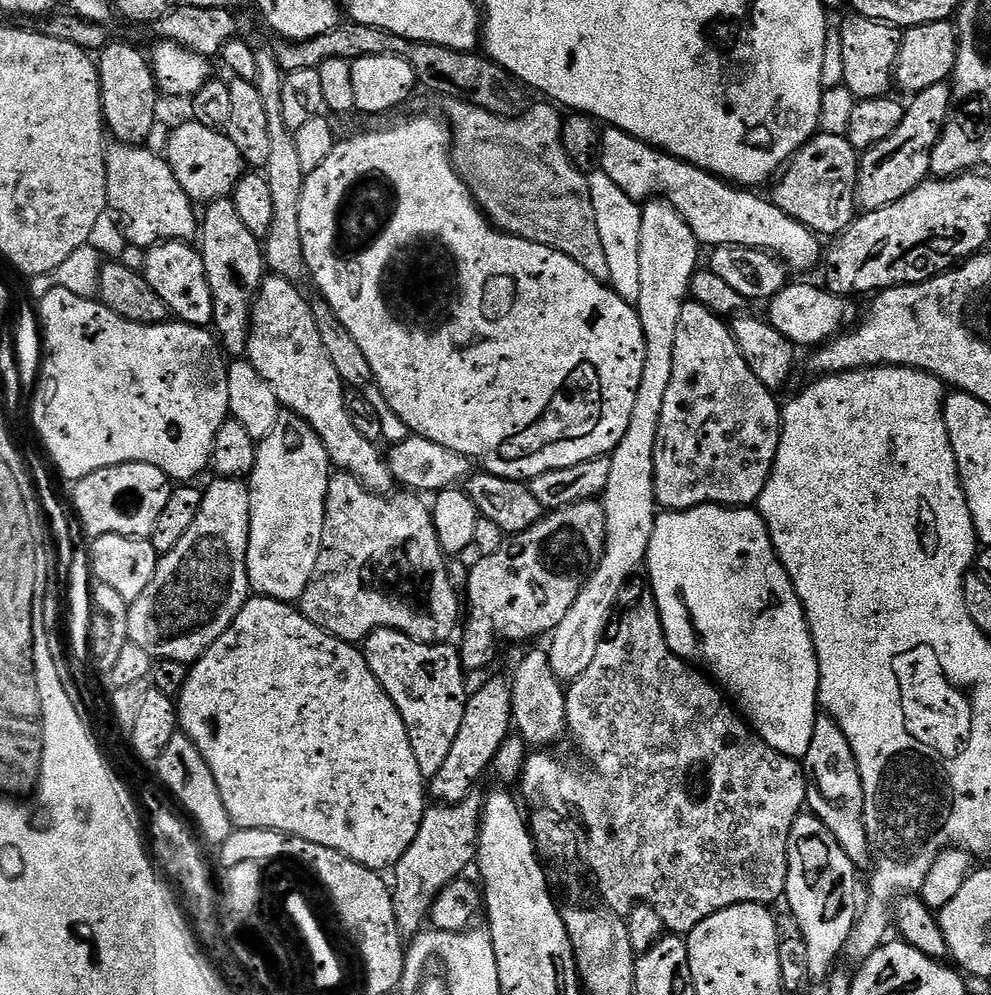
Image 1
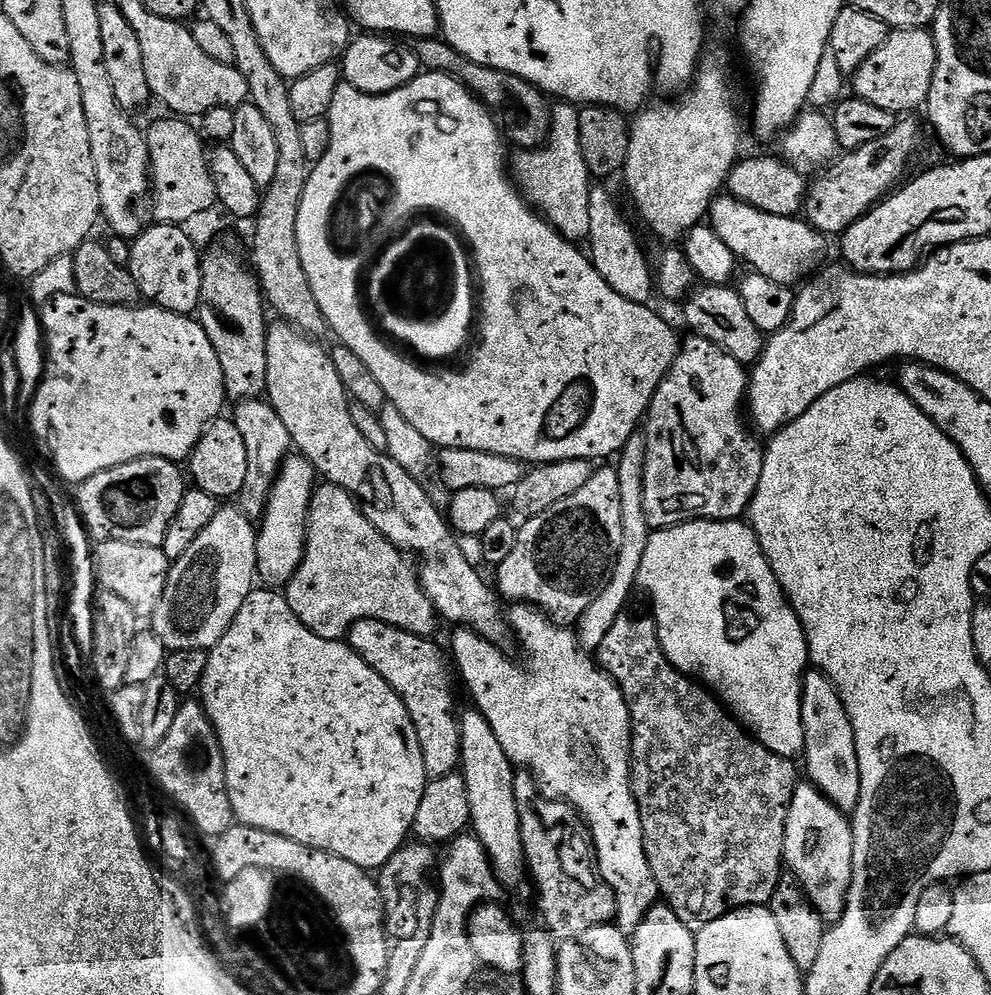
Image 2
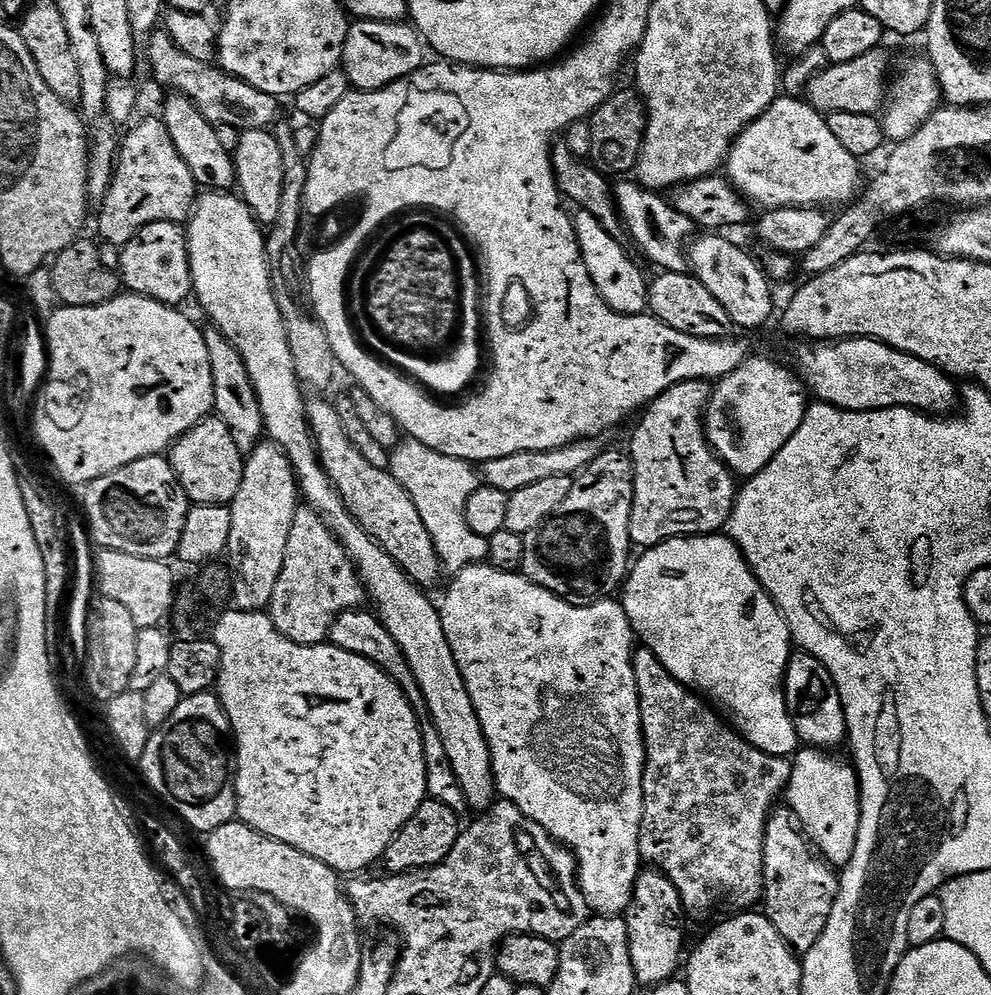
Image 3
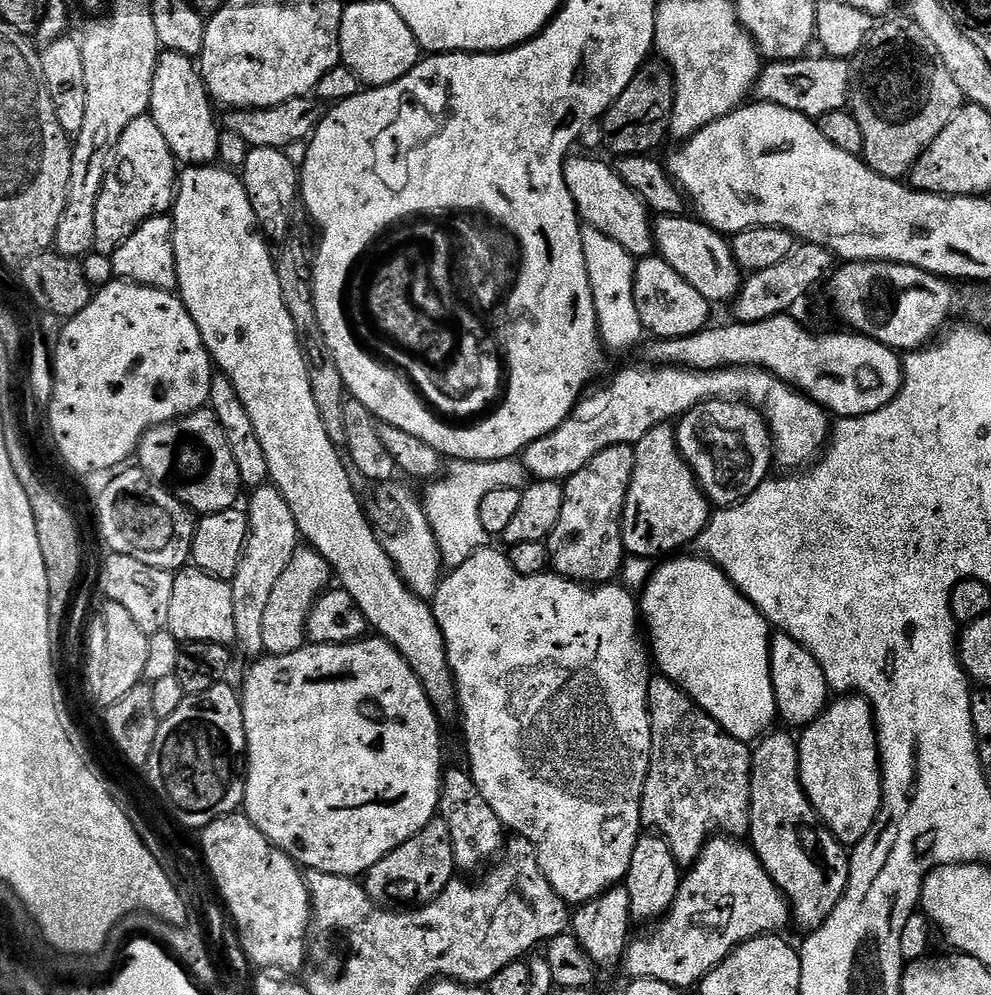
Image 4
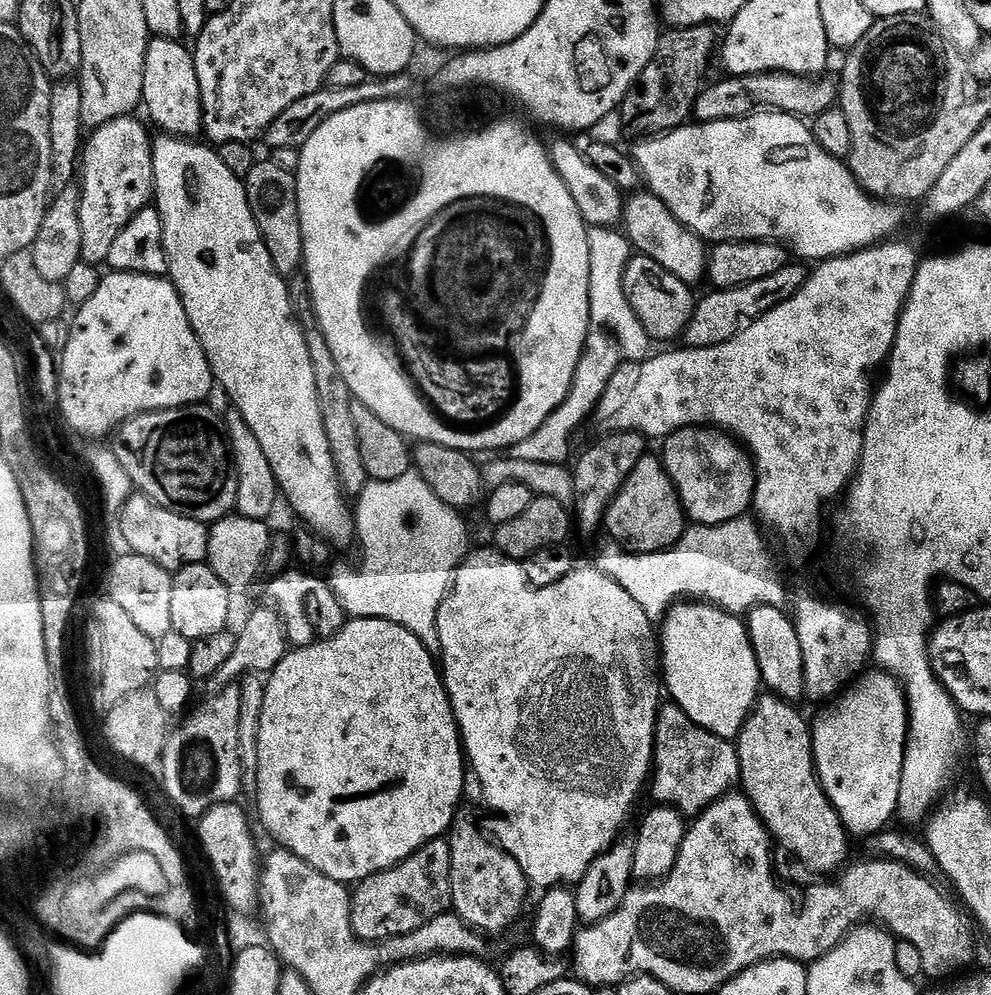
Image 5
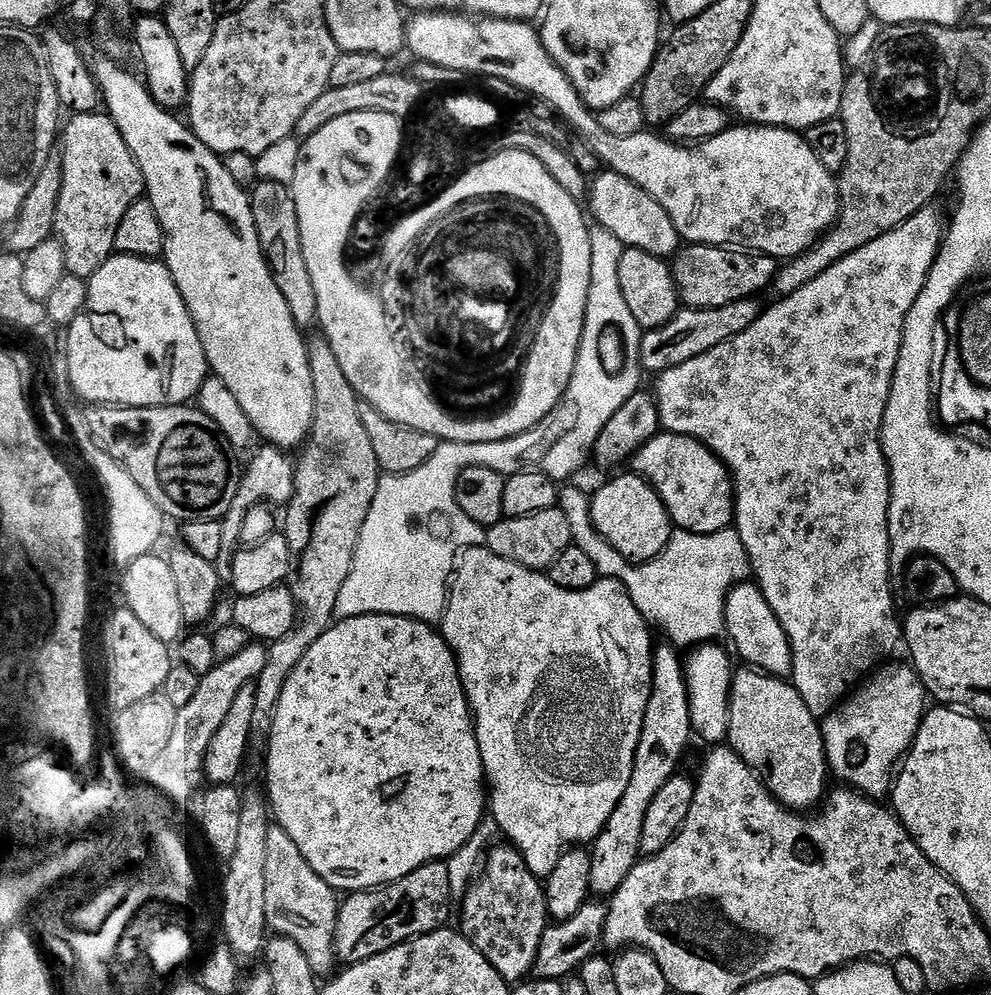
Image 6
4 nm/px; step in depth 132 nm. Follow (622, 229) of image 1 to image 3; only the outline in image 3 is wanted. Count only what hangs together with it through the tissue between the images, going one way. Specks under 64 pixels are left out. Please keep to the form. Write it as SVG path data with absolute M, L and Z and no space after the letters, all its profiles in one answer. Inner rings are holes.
M577 211L574 216L576 241L580 247L580 258L598 290L598 294L615 312L623 316L638 316L648 308L649 281L644 280L640 268L628 257L621 241L603 228L602 222L588 211Z

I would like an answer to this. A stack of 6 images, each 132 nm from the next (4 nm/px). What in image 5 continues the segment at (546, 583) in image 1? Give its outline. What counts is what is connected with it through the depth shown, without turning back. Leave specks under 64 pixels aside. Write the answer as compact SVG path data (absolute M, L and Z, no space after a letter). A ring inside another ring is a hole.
M609 432L601 435L601 437L601 440L594 441L593 444L581 454L580 461L574 464L572 474L574 478L574 490L576 491L574 524L579 531L580 528L584 532L596 532L599 528L601 531L613 498L622 490L626 478L630 478L630 470L634 470L634 466L638 466L640 459L649 451L649 441L641 432Z

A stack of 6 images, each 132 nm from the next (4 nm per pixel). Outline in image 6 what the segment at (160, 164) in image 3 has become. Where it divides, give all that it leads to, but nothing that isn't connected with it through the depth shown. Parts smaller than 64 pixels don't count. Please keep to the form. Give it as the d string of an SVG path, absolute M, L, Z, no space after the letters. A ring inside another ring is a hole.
M103 111L87 112L81 116L73 115L69 120L72 121L70 121L69 124L67 121L62 128L62 155L64 157L64 161L62 162L62 192L58 194L58 212L56 214L55 235L58 237L61 246L64 247L66 266L68 267L67 275L77 276L78 278L87 280L89 276L95 274L96 271L98 271L98 269L116 252L114 237L118 234L118 226L122 222L126 210L130 210L130 206L134 206L134 202L145 195L146 189L144 186L144 179L142 178L142 170L138 166L138 162L134 158L130 146L126 146L122 134L118 130L118 126L113 122L111 116L105 114Z

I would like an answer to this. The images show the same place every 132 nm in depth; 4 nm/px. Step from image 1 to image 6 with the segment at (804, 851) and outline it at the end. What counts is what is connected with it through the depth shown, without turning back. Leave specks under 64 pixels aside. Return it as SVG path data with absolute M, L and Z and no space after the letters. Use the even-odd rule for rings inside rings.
M908 662L891 664L869 675L822 720L831 775L869 798L891 793L894 773L912 747L926 711L924 683L916 669Z

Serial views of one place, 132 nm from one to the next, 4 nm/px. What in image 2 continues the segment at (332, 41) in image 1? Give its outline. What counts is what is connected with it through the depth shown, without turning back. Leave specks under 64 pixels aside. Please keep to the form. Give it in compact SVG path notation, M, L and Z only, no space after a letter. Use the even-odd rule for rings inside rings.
M442 38L417 39L414 51L427 71L445 72L447 76L454 76L461 84L467 86L472 95L477 96L492 113L493 120L500 125L501 133L511 143L513 140L517 144L517 149L540 148L547 141L551 132L553 105L540 89L514 74L506 74L506 70L494 70L490 66L470 62L470 58L458 54L458 50L454 50L454 46L450 46Z

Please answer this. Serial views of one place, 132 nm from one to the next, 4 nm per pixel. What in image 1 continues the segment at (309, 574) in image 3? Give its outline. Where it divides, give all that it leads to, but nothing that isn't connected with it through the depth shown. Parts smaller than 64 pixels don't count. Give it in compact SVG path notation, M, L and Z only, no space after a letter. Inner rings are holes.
M343 470L329 479L322 551L318 554L314 574L310 574L310 582L300 596L298 607L307 620L314 622L314 626L339 640L360 642L375 628L393 628L423 644L443 644L453 639L452 631L456 623L457 628L461 623L462 598L448 581L449 561L438 542L431 507L423 504L420 501L423 499L411 490L396 491L381 494L364 487Z

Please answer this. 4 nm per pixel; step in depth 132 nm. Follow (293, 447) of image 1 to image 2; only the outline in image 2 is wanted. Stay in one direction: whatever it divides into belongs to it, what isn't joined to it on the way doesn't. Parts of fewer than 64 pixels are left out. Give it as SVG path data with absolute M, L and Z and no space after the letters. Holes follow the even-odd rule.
M289 454L276 475L256 533L256 574L265 585L287 586L299 570L304 557L304 539L308 533L308 507L317 487L318 473L314 465L304 456Z

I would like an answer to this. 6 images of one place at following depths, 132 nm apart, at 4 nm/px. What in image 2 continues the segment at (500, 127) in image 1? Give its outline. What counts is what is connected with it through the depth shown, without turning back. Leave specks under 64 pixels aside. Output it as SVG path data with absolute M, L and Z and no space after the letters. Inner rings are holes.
M557 103L551 114L551 132L544 145L517 151L513 164L512 161L510 164L511 173L513 170L523 197L569 242L587 241L590 234L589 194L592 180L585 159L582 158L578 138L579 121L577 105Z

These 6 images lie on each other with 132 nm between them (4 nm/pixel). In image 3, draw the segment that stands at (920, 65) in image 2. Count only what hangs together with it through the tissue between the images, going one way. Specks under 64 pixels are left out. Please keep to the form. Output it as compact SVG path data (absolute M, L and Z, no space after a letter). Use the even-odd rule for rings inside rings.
M878 47L872 52L862 54L862 58L854 58L854 62L828 64L808 81L807 103L821 114L842 110L847 110L849 114L879 113L886 100L886 81L890 76L890 64L888 68L888 56L884 51L883 47Z

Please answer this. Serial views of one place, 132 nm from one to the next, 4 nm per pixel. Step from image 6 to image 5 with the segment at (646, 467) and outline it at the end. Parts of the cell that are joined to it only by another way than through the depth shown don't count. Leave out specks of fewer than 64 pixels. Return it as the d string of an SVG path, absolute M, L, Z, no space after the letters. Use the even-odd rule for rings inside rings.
M697 426L694 428L683 428L667 437L663 441L664 452L662 451L662 459L664 461L664 469L670 474L670 478L676 487L676 493L680 495L680 505L684 507L684 515L693 525L705 524L706 526L718 526L722 522L730 522L737 520L740 516L745 515L752 508L752 499L756 493L756 467L752 464L752 454L740 443L734 436L729 436L727 432L715 426Z

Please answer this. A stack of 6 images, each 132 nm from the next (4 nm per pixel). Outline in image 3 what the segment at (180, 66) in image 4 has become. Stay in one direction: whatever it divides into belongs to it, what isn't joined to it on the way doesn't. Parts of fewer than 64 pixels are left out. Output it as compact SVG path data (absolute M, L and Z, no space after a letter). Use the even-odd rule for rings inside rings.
M179 94L169 95L164 104L162 119L166 130L170 130L170 138L174 138L174 146L178 154L182 154L182 162L190 166L190 174L194 174L197 185L204 190L232 190L236 188L236 161L233 153L222 146L218 139L216 125L211 124L207 118L190 102L190 98Z

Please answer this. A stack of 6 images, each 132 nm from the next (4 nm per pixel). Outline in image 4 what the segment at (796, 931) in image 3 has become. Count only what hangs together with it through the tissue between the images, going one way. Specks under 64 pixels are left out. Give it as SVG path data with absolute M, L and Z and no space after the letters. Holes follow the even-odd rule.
M769 731L752 748L750 826L746 836L787 900L794 924L807 934L817 932L834 914L834 906L838 906L848 885L850 852L825 826L802 786L797 737L791 731L776 731Z

